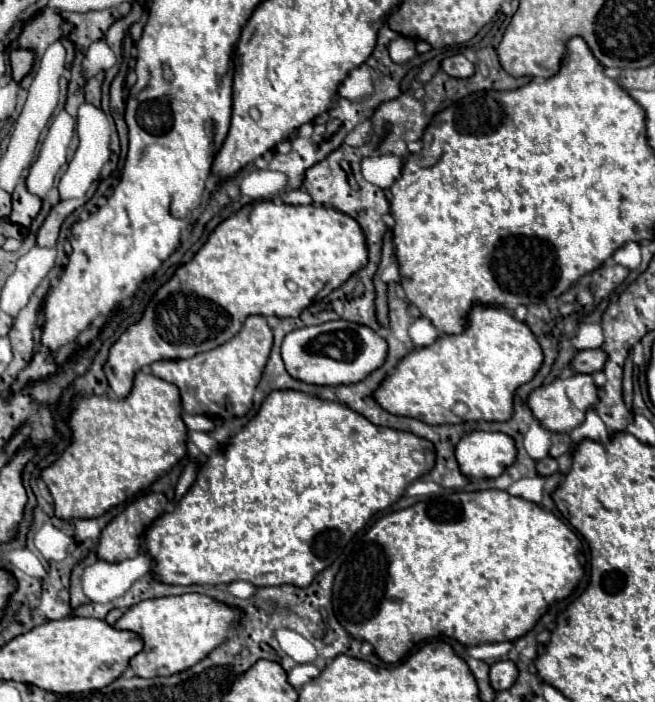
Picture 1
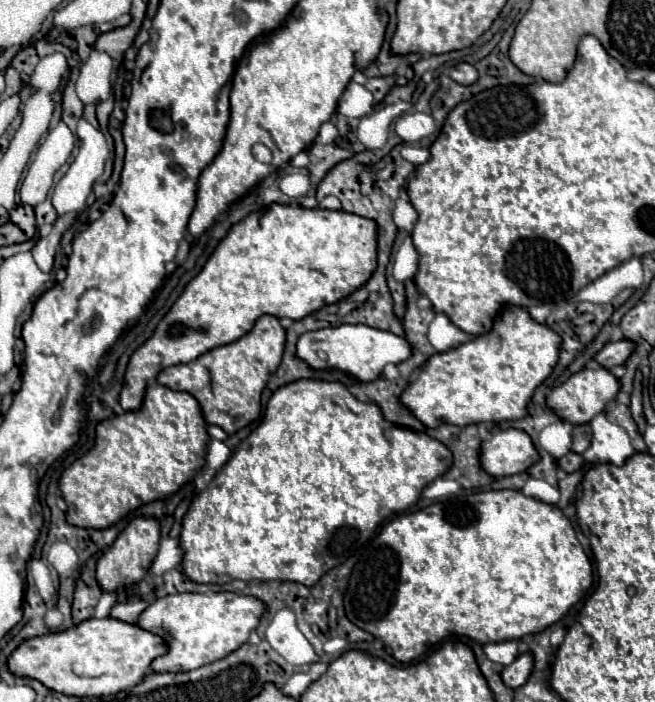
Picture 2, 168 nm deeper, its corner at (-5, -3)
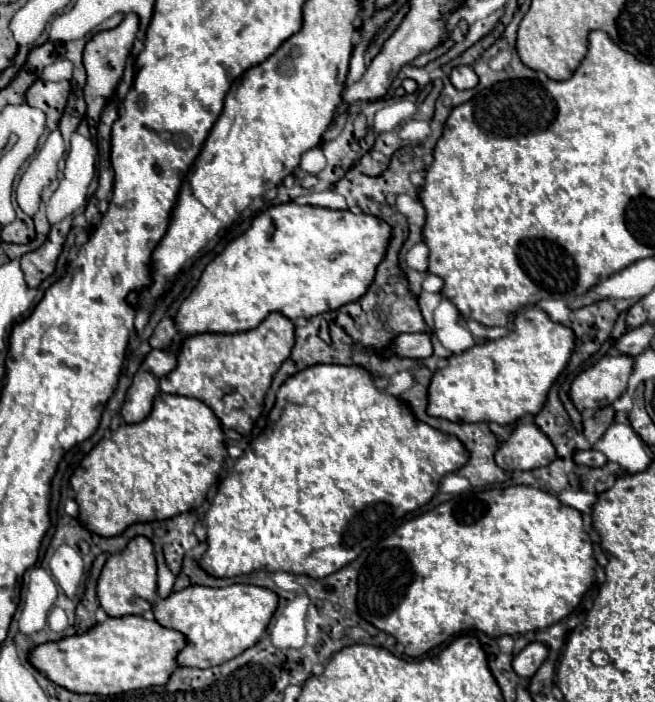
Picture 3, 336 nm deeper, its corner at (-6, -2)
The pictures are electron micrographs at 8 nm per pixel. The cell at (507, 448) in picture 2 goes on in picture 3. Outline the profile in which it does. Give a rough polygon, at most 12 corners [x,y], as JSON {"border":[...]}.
{"border":[[520,423],[496,451],[502,469],[552,463],[556,449],[538,425]]}

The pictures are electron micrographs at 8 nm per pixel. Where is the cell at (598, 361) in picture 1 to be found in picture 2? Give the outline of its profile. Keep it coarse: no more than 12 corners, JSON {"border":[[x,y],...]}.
{"border":[[627,340],[607,342],[595,362],[601,368],[625,364],[631,354]]}

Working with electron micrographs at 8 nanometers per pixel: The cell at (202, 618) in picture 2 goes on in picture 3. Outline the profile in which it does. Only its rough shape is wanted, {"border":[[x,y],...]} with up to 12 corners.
{"border":[[190,585],[154,605],[186,635],[182,667],[254,647],[278,607],[266,587]]}

